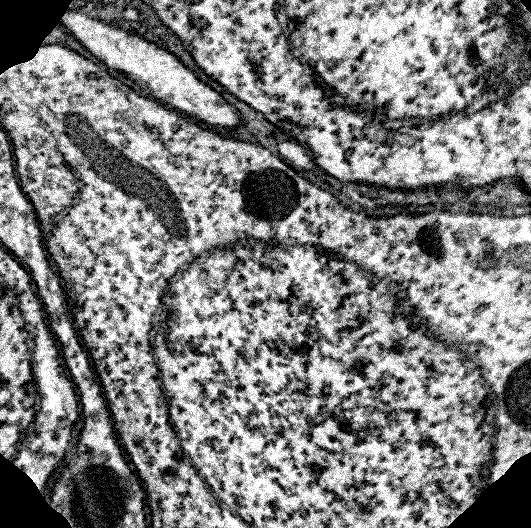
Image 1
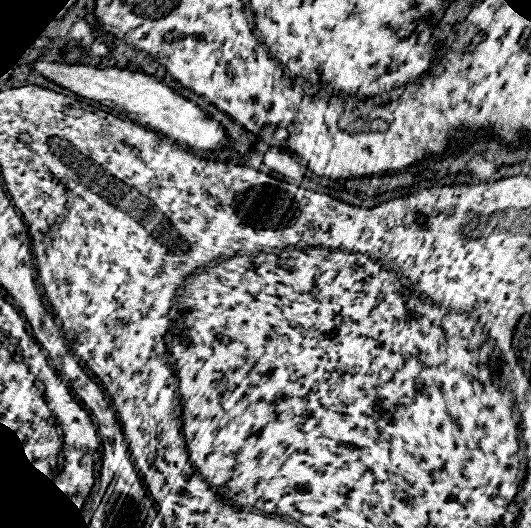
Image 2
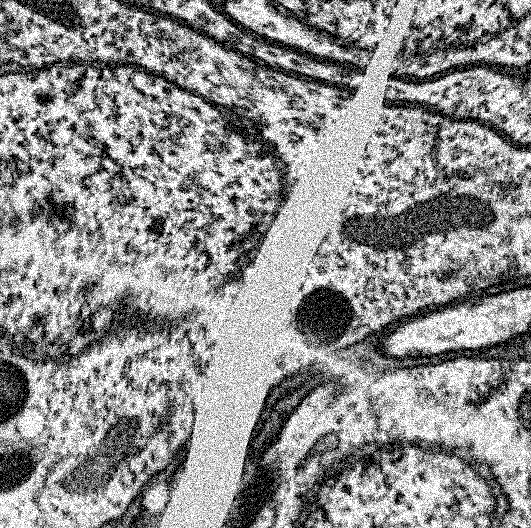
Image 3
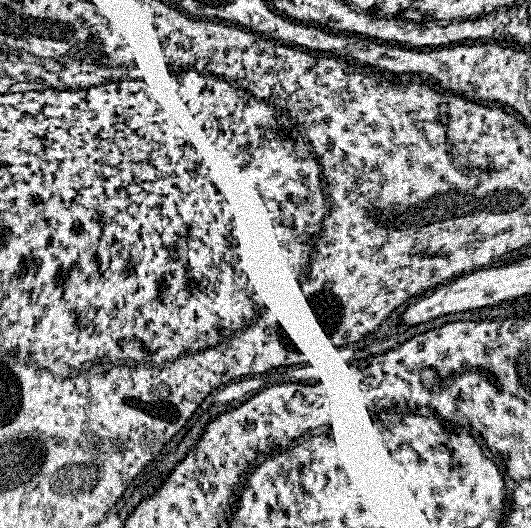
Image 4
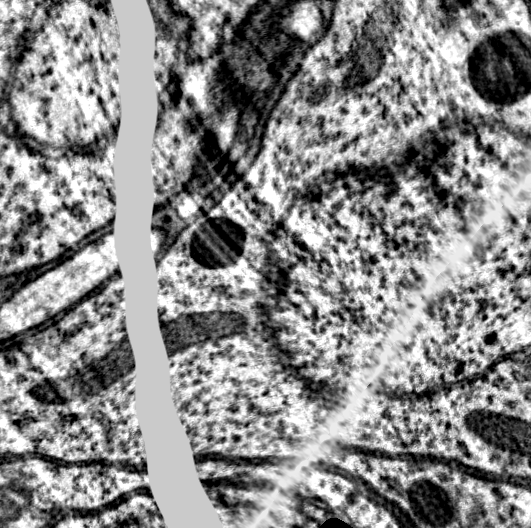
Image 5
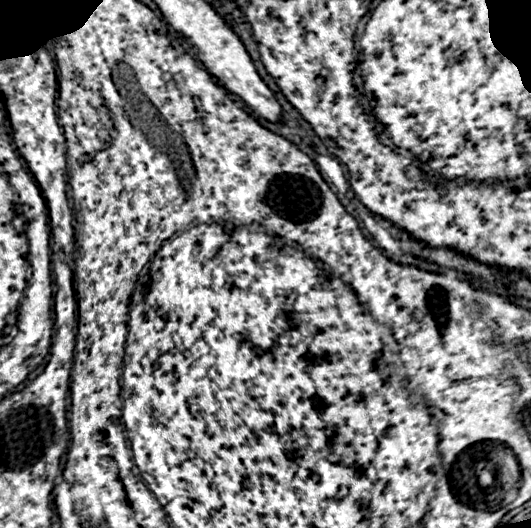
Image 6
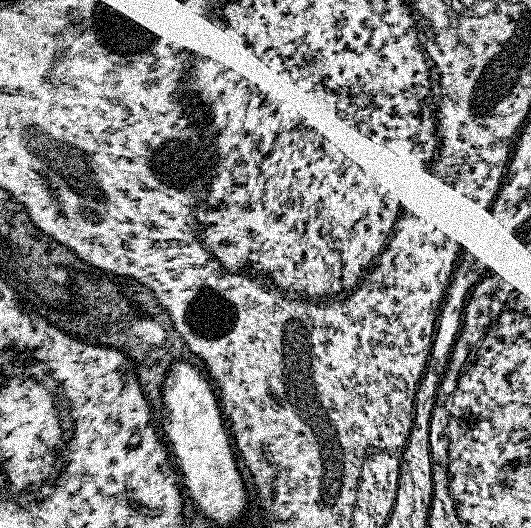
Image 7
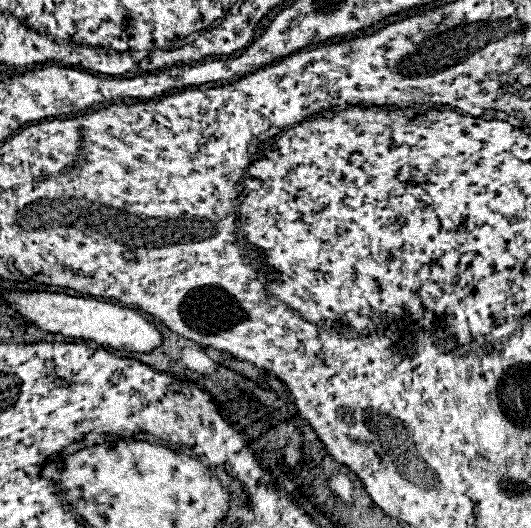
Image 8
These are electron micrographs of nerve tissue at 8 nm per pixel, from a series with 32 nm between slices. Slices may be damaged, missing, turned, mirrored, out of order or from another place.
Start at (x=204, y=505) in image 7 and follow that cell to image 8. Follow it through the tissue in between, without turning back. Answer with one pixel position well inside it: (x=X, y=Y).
(x=123, y=329)

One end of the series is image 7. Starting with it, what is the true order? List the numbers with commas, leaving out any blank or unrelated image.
7, 8, 5, 3, 2, 1, 6, 4

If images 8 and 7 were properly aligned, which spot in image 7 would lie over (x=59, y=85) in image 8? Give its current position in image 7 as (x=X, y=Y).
(x=420, y=479)

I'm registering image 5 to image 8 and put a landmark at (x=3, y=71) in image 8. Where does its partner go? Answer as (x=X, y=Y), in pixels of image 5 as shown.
(x=52, y=515)

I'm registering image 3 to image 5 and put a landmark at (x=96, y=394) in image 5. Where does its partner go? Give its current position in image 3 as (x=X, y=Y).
(x=439, y=195)

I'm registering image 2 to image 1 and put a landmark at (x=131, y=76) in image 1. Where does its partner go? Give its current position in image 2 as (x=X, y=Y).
(x=106, y=103)

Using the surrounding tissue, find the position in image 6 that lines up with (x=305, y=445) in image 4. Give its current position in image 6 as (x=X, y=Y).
(x=399, y=146)

